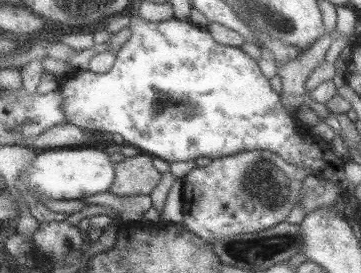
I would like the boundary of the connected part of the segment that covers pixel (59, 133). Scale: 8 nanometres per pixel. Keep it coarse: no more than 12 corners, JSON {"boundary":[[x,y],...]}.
{"boundary":[[57,123],[31,142],[38,150],[87,144],[91,136],[71,123]]}

